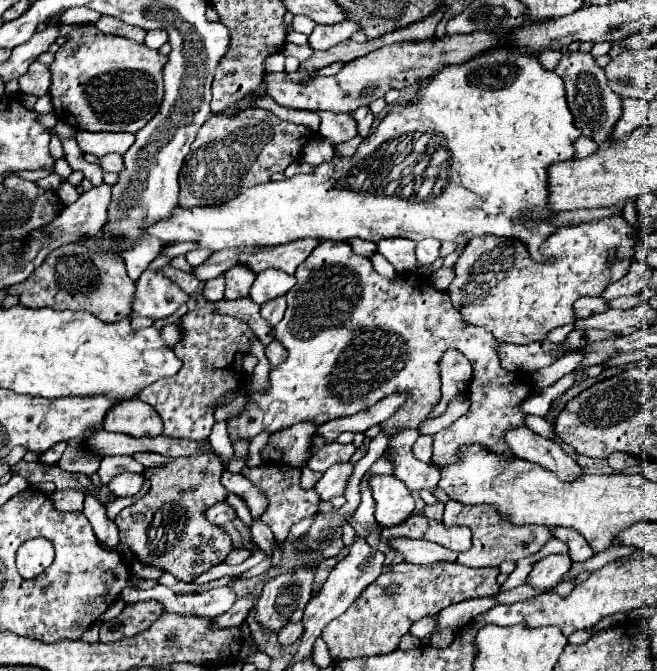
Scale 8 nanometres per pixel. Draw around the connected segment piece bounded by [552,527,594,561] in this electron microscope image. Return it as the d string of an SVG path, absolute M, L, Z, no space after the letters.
M552 527L552 535L568 545L570 549L568 555L572 561L586 561L588 557L594 555L588 541L580 533L576 533L576 529L572 527Z

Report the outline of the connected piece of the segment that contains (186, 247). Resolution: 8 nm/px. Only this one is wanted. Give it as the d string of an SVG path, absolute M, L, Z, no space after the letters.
M176 243L176 245L170 245L162 251L162 255L170 255L170 257L178 257L178 255L186 255L188 251L196 249L198 245L192 245L192 243Z

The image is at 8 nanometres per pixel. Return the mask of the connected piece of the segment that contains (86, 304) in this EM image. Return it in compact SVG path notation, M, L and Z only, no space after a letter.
M78 243L62 245L50 251L44 263L36 267L26 281L8 287L8 295L18 295L24 307L90 311L106 323L122 321L132 315L130 305L134 299L134 291L134 281L128 277L122 257L100 253L98 249L86 249Z

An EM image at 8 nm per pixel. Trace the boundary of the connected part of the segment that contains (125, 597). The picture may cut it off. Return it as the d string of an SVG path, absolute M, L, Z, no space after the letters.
M128 585L121 592L120 598L127 605L154 599L160 601L164 605L164 609L170 613L216 617L234 605L236 593L228 585L216 587L216 589L206 591L206 593L198 593L198 595L178 595L164 585L146 590L139 590L135 586Z

